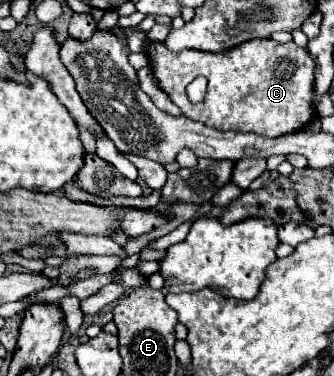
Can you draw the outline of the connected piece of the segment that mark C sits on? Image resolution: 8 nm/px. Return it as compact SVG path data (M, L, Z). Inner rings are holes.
M271 38L249 40L233 50L227 50L225 54L209 54L197 50L183 50L181 54L173 54L165 48L165 44L155 42L149 44L145 52L151 58L157 86L169 94L169 98L187 118L193 118L209 128L255 132L267 138L277 138L289 132L305 130L315 118L315 62L309 52L295 42L277 44ZM199 74L209 80L207 96L203 102L191 104L185 88Z

